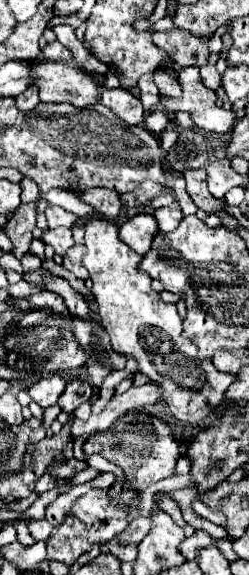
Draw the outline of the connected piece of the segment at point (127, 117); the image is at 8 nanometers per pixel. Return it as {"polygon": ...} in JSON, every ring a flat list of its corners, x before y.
{"polygon":[[105,89,101,93,101,103,109,107,129,127,141,125,145,121,145,109,141,101,125,89]]}

